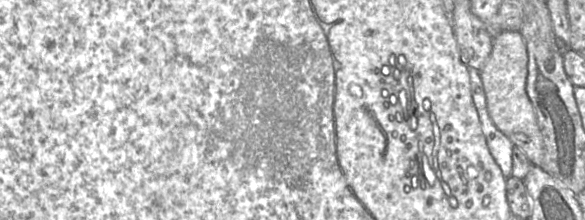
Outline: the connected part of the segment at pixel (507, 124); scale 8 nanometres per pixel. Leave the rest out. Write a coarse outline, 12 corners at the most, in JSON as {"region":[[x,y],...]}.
{"region":[[501,31],[481,70],[495,126],[542,169],[520,32]]}

